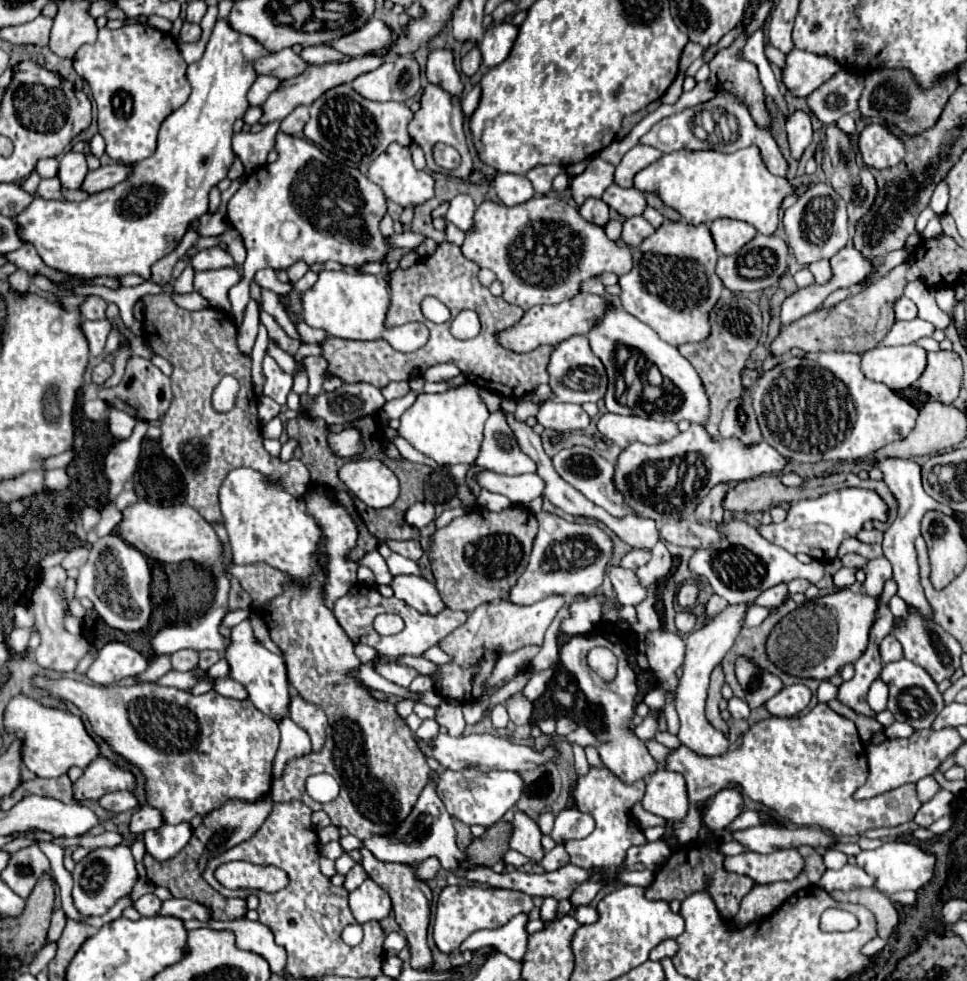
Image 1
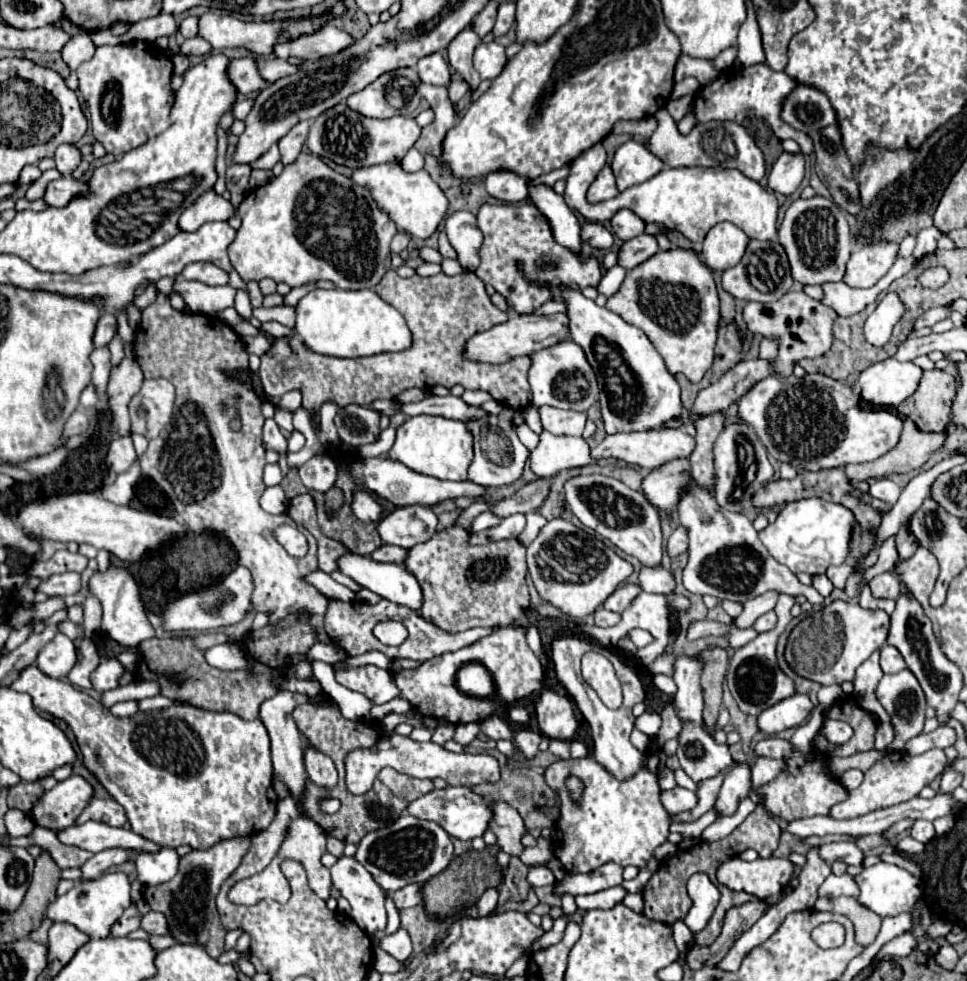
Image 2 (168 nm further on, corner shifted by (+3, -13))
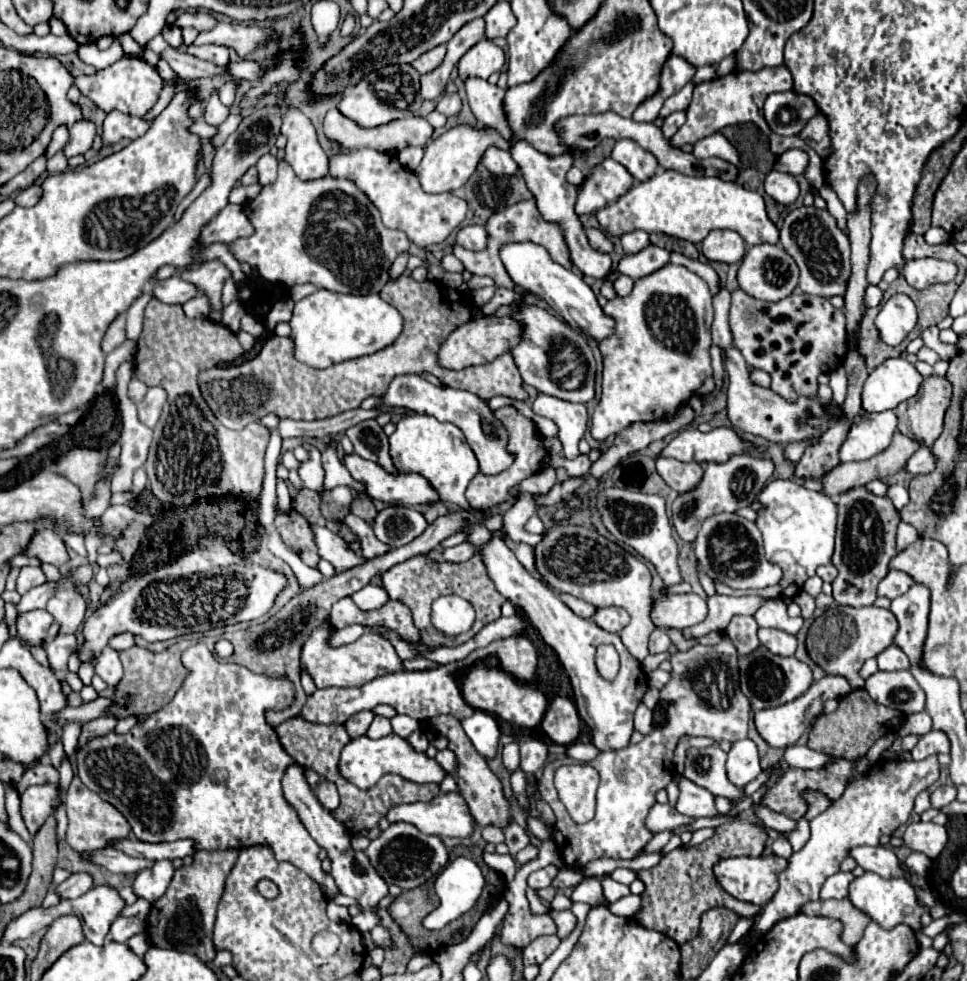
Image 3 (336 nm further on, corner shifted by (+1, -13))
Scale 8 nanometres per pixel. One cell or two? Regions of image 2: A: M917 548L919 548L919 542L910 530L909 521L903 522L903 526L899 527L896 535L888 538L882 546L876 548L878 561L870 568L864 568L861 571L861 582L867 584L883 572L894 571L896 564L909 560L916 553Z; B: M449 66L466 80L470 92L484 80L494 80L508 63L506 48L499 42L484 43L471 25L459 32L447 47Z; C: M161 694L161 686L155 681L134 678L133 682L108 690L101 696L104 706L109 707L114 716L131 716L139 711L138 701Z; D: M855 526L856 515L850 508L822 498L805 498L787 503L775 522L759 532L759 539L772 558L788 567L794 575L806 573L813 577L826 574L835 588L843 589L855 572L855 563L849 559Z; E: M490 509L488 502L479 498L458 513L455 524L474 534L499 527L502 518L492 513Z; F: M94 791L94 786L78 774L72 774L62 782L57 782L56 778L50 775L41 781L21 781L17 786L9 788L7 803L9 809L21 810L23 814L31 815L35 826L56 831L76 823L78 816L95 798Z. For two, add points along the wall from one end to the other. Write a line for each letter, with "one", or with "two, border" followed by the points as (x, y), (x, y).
A: two, border (893, 536), (895, 550), (897, 563)
B: two, border (480, 40), (472, 54), (472, 65), (481, 80)
C: two, border (137, 701), (135, 699), (117, 701), (109, 707)
D: two, border (848, 560), (839, 564), (832, 564), (825, 571), (826, 573)
E: two, border (489, 510), (483, 511), (472, 522), (469, 528), (470, 531)
F: two, border (58, 783), (30, 810), (31, 814)

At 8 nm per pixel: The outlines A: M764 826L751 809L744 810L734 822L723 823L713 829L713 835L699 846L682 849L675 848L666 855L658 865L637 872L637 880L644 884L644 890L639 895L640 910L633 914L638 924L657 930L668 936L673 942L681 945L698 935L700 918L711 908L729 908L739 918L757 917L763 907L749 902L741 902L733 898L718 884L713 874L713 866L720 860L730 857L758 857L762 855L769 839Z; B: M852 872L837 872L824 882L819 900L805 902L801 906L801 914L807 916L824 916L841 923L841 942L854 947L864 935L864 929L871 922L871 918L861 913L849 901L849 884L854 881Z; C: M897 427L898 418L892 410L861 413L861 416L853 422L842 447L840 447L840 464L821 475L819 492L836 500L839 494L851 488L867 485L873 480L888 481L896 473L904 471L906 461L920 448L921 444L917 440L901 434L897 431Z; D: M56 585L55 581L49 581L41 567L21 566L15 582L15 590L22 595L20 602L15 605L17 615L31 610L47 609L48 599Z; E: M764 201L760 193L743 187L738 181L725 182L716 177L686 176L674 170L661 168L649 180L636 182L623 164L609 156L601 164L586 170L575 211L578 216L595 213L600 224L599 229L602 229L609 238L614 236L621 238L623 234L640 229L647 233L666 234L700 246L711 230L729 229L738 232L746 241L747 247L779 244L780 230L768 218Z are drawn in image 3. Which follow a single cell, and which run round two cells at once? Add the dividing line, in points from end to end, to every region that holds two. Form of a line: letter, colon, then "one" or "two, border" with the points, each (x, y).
A: one
B: two, border (846, 897), (841, 899), (819, 899)
C: two, border (897, 431), (884, 449), (868, 459), (841, 461)
D: two, border (49, 581), (45, 584), (31, 587), (22, 596)
E: two, border (636, 182), (625, 193), (594, 212)

